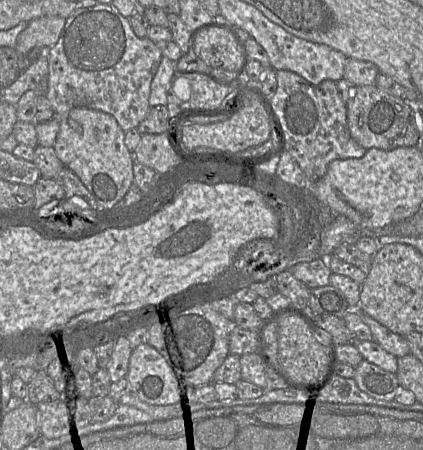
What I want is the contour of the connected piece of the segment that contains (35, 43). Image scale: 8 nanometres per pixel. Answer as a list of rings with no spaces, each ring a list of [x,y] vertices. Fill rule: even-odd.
[[[58,16],[31,20],[17,37],[16,51],[26,56],[33,48],[51,48],[59,40],[65,23],[66,19]]]

